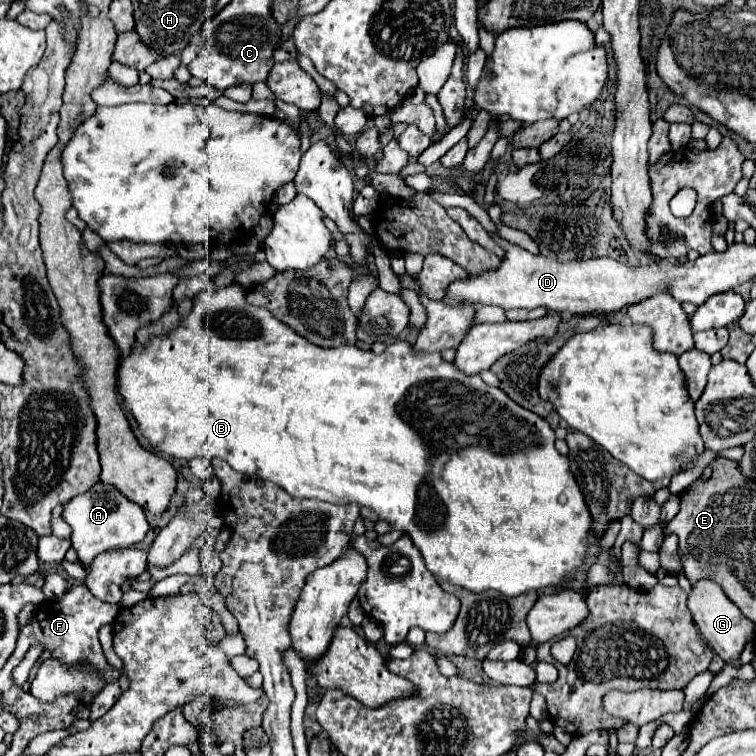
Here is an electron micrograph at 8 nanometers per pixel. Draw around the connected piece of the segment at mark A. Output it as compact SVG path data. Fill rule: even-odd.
M96 482L86 494L74 496L70 502L64 504L62 518L72 528L72 548L76 550L80 562L88 568L94 556L110 550L110 548L128 548L140 542L148 532L146 516L142 514L140 506L130 502L124 494L120 494L114 486L104 482Z

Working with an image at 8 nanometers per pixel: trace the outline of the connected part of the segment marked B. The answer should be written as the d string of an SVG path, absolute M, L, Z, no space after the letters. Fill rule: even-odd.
M230 284L226 288L216 288L214 292L204 290L202 294L196 294L192 310L166 336L154 336L146 344L134 342L130 354L120 356L118 360L118 392L138 422L142 436L158 452L186 460L222 458L234 470L270 480L296 498L318 498L332 504L356 502L360 506L368 506L376 510L382 520L392 522L396 530L408 532L414 546L420 550L426 568L438 580L458 584L472 592L498 590L506 596L520 596L522 592L536 590L540 594L540 590L560 584L584 564L592 516L570 472L568 458L560 456L554 448L556 436L550 424L538 414L518 406L500 388L484 384L480 376L462 374L452 362L444 362L440 352L416 354L404 340L390 344L380 356L358 346L320 348L284 326L270 314L270 310L250 306L246 302L246 290L238 284Z

